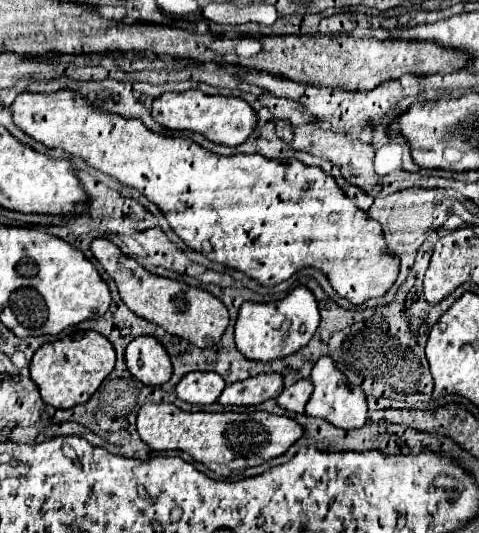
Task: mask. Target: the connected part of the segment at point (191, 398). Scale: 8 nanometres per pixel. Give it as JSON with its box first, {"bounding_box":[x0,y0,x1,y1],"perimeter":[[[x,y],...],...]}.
{"bounding_box":[176,371,226,405],"perimeter":[[[194,371],[194,373],[188,373],[188,377],[184,377],[178,383],[176,395],[178,395],[178,399],[182,399],[186,403],[210,405],[218,399],[218,395],[224,391],[224,387],[226,387],[226,383],[218,373]]]}

